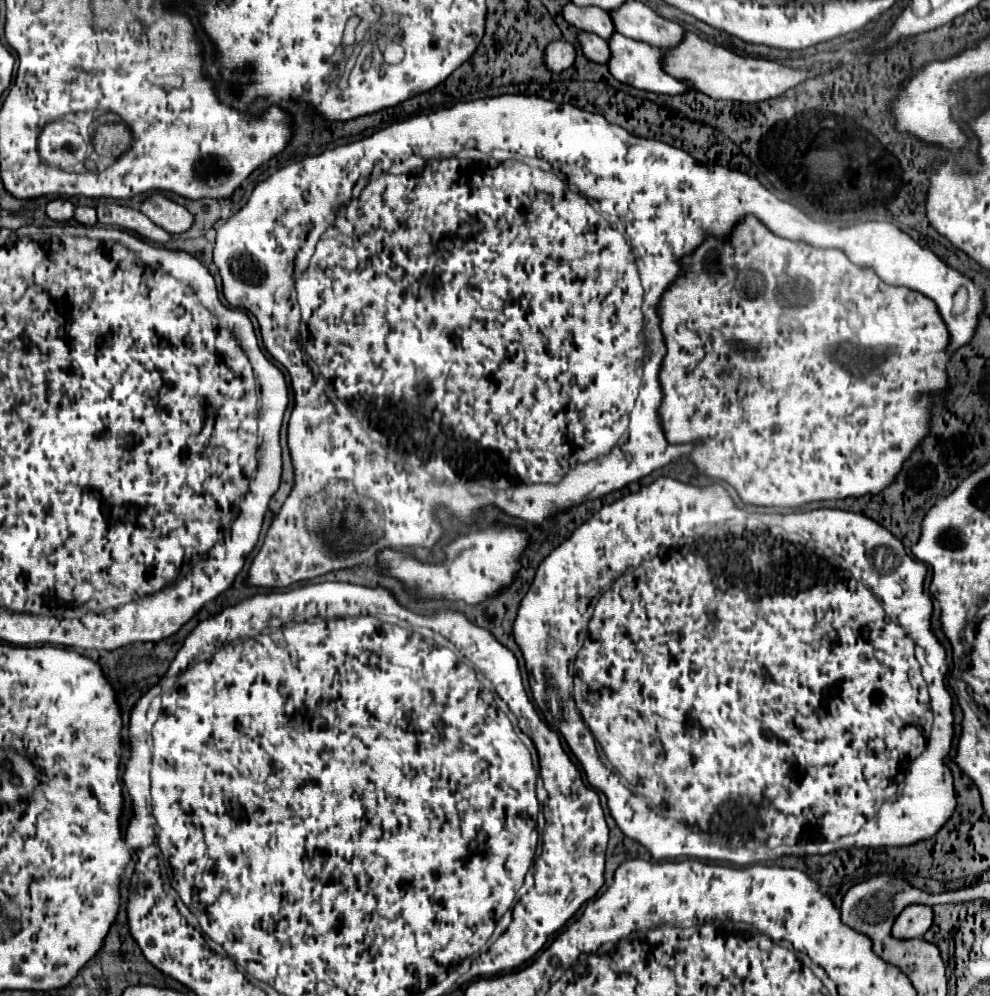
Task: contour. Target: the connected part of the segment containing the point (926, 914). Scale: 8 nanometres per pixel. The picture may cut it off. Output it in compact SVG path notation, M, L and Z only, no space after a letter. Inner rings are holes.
M910 904L898 916L892 934L896 938L922 938L934 922L934 910L926 904Z

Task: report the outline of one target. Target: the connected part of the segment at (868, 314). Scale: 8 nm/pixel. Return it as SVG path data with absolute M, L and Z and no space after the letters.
M748 216L746 220L736 224L728 242L706 238L704 244L684 260L684 268L686 276L676 280L666 290L660 304L662 332L668 348L668 354L664 358L668 360L668 376L662 376L660 372L660 384L664 390L660 416L668 442L696 442L698 448L694 448L690 460L696 464L700 474L728 482L736 488L736 492L746 504L754 506L796 508L816 500L838 500L846 496L878 494L882 488L886 488L900 472L902 462L928 434L930 412L922 414L924 408L920 408L916 402L918 392L940 392L944 390L944 384L948 384L948 378L944 374L944 364L950 358L944 352L944 346L948 344L948 332L942 318L936 314L936 304L916 290L884 284L872 270L852 264L840 250L812 248L804 242L784 240L772 234L754 216Z

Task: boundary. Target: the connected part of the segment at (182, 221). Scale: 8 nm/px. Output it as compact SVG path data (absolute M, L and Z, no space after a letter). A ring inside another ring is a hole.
M154 192L142 200L140 212L144 212L154 224L170 234L184 232L192 226L192 214L184 206L168 200L162 192Z

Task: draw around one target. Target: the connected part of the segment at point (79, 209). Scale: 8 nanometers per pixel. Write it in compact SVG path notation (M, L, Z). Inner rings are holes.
M76 206L74 220L78 224L84 224L84 226L94 226L98 222L96 220L96 210L94 208L88 208L88 206Z

